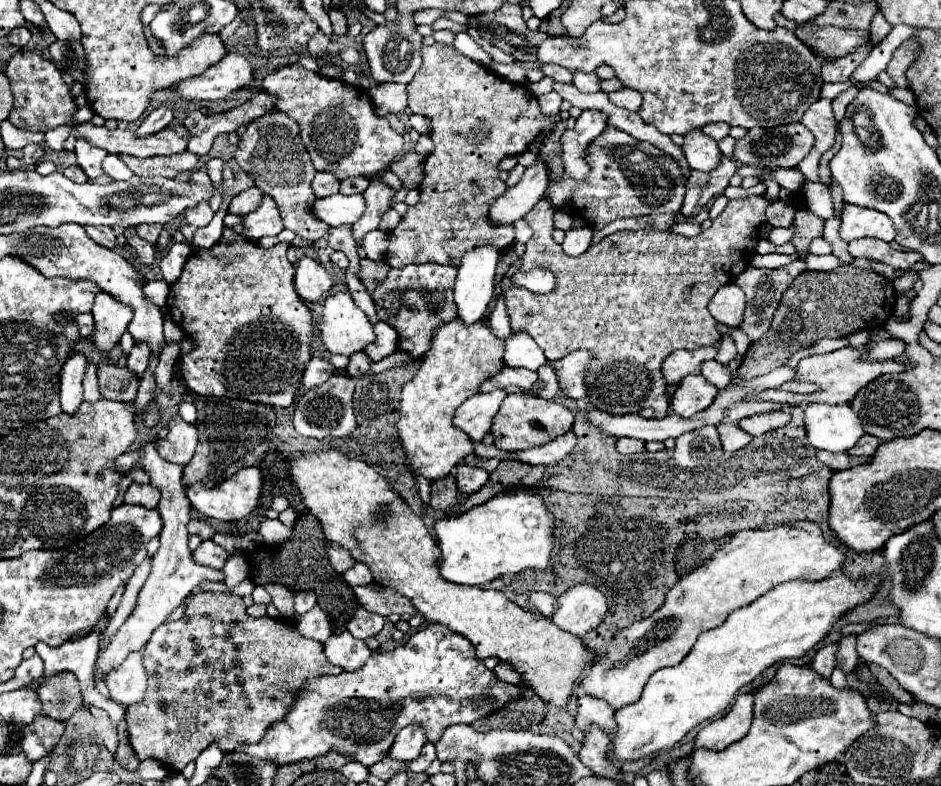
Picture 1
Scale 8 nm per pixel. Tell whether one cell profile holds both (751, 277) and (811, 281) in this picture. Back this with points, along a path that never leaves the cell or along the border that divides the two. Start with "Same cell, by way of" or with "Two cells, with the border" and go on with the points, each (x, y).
Two cells, with the border (752, 344), (758, 342), (770, 330), (774, 314), (776, 314), (777, 307), (782, 299), (782, 294), (792, 285), (794, 278), (807, 269)

